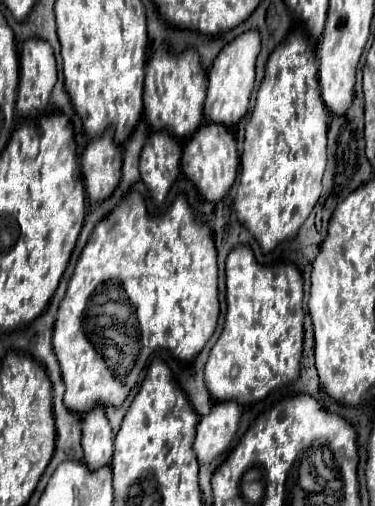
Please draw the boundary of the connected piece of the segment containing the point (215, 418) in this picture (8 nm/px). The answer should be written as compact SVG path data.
M217 401L213 403L211 413L201 417L193 445L201 463L211 463L229 447L239 425L239 417L241 407L235 401Z

